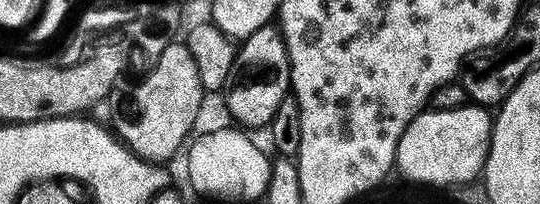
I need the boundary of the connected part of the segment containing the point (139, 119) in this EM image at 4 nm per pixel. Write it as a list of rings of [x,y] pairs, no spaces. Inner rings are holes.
[[[188,43],[170,44],[152,67],[149,77],[137,88],[137,101],[133,109],[126,114],[125,120],[118,122],[116,131],[123,137],[125,147],[139,159],[165,166],[181,147],[181,151],[186,147],[187,141],[194,135],[193,127],[201,116],[207,93],[199,78],[199,66],[195,66],[195,58],[191,58]]]

